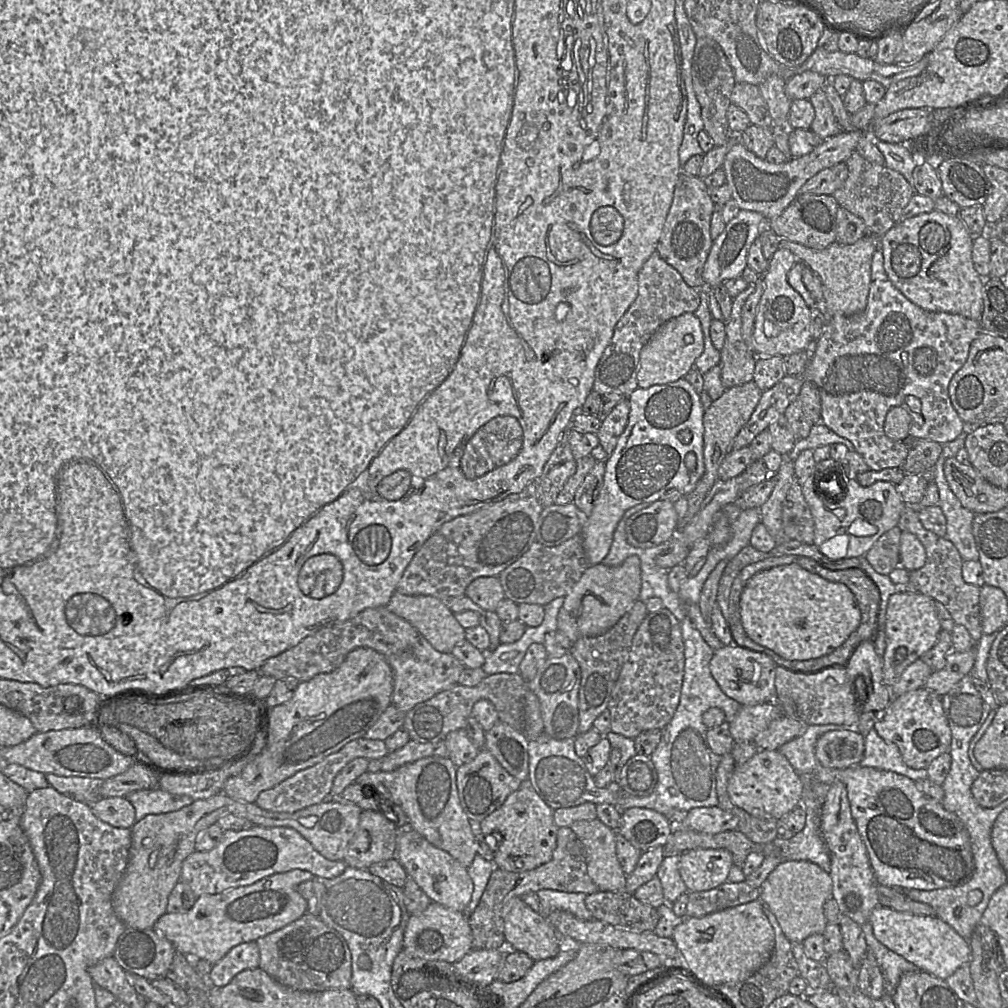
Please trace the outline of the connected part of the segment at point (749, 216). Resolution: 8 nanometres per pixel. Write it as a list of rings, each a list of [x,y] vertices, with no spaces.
[[[740,210],[738,215],[726,224],[724,231],[713,240],[703,268],[702,277],[707,286],[714,288],[729,279],[741,277],[747,266],[749,249],[766,227],[766,222],[765,217],[758,212]]]

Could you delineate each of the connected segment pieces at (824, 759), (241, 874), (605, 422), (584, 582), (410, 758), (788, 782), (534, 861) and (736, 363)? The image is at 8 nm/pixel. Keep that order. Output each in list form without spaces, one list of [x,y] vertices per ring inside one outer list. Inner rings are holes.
[[[855,728],[826,732],[815,745],[815,755],[824,768],[845,769],[859,765],[864,751],[864,737]]]
[[[263,827],[225,830],[219,844],[209,851],[194,851],[182,863],[180,879],[196,896],[218,894],[246,886],[276,873],[305,870],[316,877],[335,878],[347,865],[343,860],[326,859],[299,832],[289,827]]]
[[[624,397],[609,414],[601,416],[602,424],[596,435],[599,445],[606,454],[611,454],[615,449],[619,437],[626,428],[629,412],[629,400]]]
[[[635,555],[618,566],[590,565],[564,597],[557,616],[558,630],[572,642],[606,633],[639,600],[641,580],[641,563]]]
[[[410,739],[403,747],[389,752],[381,761],[381,770],[394,771],[397,768],[429,756],[447,756],[443,740],[432,743],[421,743]]]
[[[760,749],[748,761],[736,765],[727,792],[733,805],[757,818],[777,819],[801,804],[804,785],[800,774],[779,750]]]
[[[527,782],[511,793],[500,807],[485,817],[480,822],[480,829],[485,836],[494,834],[496,837],[497,850],[493,859],[495,867],[509,872],[523,872],[549,862],[556,847],[559,829],[553,821],[553,811]]]
[[[756,283],[750,284],[734,298],[729,320],[726,321],[726,342],[719,363],[725,389],[753,381],[758,356],[745,343],[741,327],[743,306],[755,288]]]

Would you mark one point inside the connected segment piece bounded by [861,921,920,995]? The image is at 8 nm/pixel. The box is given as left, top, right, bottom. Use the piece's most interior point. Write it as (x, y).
(893, 966)

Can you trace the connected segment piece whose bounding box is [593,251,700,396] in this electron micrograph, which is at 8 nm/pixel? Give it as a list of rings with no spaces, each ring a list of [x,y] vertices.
[[[655,251],[639,272],[636,299],[616,324],[611,343],[599,360],[593,390],[600,395],[617,392],[629,396],[638,388],[637,373],[644,345],[662,324],[684,313],[694,313],[699,304],[699,292],[689,287],[680,273]]]

